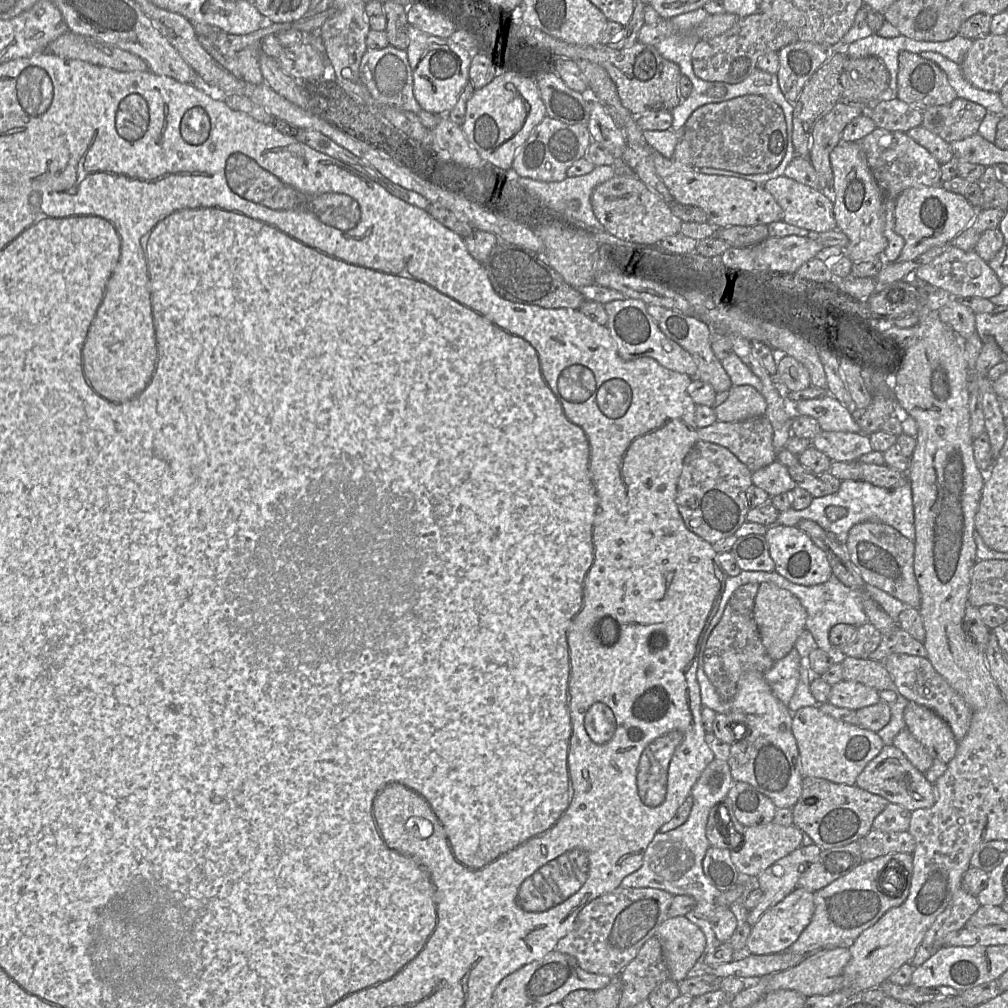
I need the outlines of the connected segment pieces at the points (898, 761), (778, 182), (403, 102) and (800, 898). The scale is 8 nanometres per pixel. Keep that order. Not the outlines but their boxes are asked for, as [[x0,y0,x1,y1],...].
[[855,745,936,812],[763,175,837,233],[359,45,421,114],[746,887,814,955]]

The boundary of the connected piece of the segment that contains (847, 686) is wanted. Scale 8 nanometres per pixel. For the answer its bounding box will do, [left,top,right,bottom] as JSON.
[828,680,880,711]

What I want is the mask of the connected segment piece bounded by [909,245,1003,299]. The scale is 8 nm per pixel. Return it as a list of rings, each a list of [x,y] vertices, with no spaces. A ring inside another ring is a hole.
[[[950,246],[941,255],[918,267],[909,279],[926,282],[958,297],[980,297],[990,299],[998,295],[1003,286],[996,273],[974,250],[963,251]]]

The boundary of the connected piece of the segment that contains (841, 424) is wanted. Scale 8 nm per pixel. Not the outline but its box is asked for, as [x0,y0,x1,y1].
[791,393,860,433]

